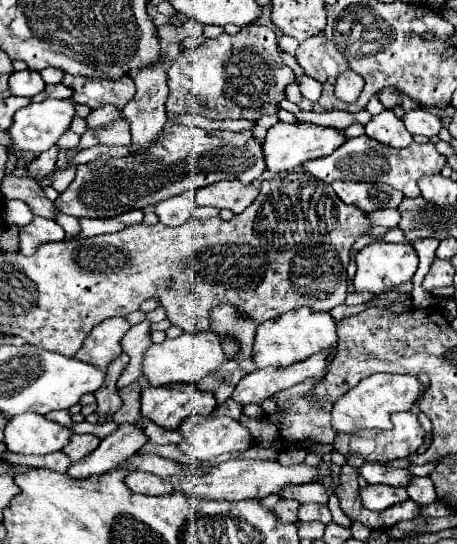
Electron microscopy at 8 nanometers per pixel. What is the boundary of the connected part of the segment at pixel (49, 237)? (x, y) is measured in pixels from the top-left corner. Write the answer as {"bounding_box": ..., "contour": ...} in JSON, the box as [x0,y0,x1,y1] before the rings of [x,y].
{"bounding_box":[20,216,66,256],"contour":[[[34,216],[34,220],[30,224],[20,228],[20,252],[30,256],[36,252],[36,248],[40,244],[60,242],[64,238],[66,238],[66,232],[56,222],[50,222],[48,218]]]}

